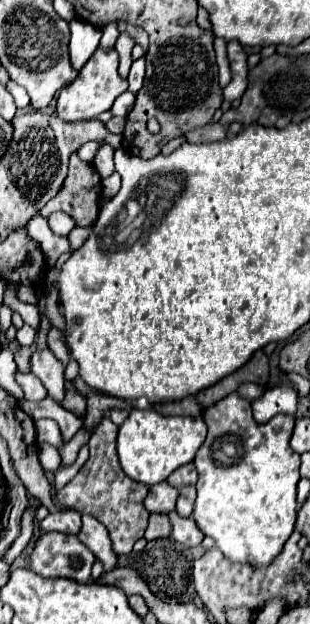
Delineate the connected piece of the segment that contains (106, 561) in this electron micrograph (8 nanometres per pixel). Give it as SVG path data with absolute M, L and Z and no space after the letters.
M83 515L83 527L77 537L81 543L85 543L97 555L97 559L103 563L105 571L117 569L117 553L111 547L107 529L95 517Z

